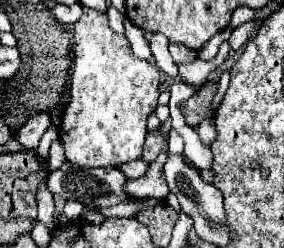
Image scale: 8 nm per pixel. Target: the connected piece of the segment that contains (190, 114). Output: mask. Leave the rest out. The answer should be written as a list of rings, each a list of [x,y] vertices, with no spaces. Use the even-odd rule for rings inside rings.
[[[206,81],[186,103],[182,103],[182,115],[186,119],[186,123],[190,127],[198,127],[198,123],[206,117],[206,115],[212,115],[212,109],[210,109],[210,103],[214,99],[214,93],[216,93],[216,83],[212,81]]]

